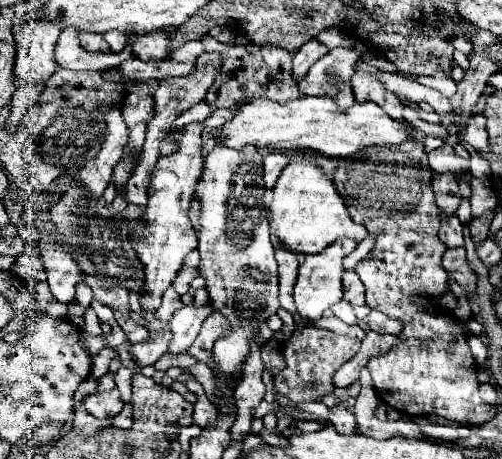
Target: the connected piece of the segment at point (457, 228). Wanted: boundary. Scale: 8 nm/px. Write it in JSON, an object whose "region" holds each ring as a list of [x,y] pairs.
{"region":[[[440,211],[440,233],[438,237],[448,245],[448,247],[460,247],[464,245],[464,237],[462,237],[462,223],[458,219],[458,215],[444,215]]]}

